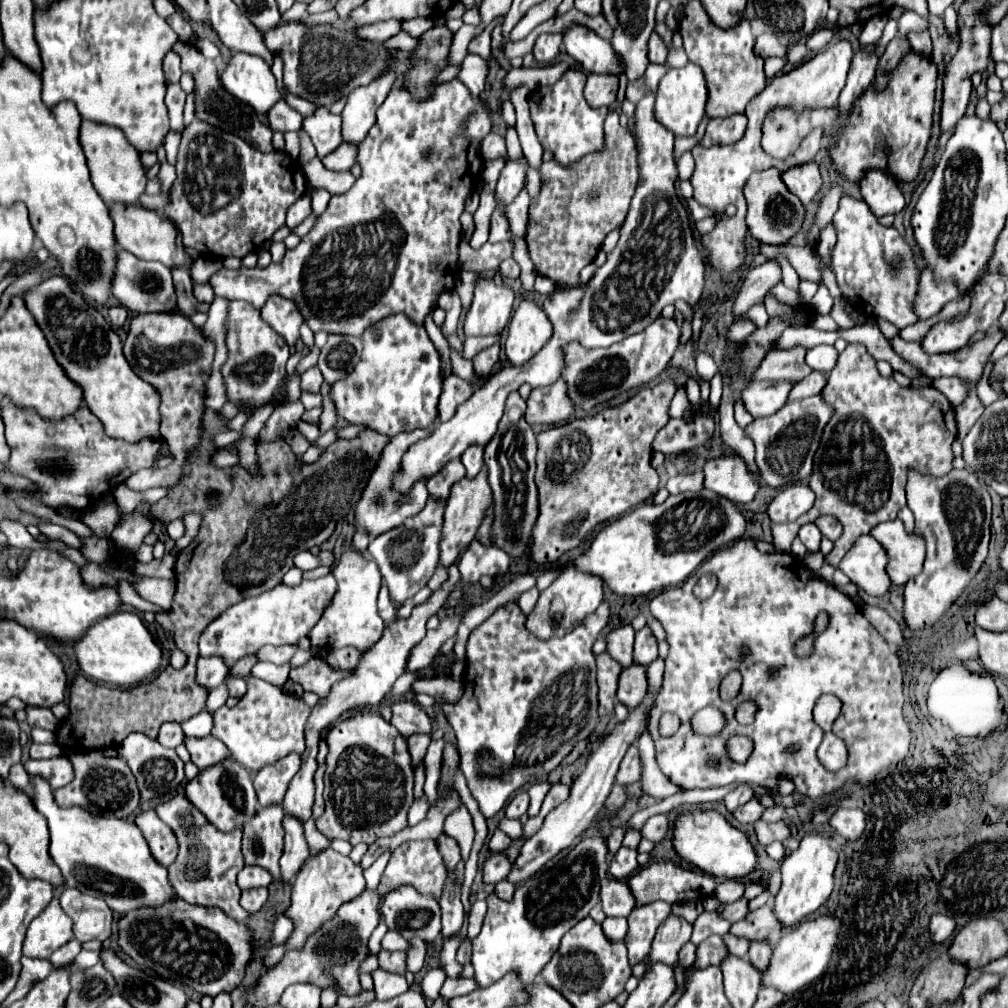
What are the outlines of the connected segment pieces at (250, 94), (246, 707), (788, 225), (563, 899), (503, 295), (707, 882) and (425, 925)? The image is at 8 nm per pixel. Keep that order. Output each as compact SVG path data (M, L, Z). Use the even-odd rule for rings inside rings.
M246 52L234 54L220 74L220 84L230 96L250 104L256 114L266 114L280 100L270 68L264 60Z
M248 678L246 696L234 706L222 706L214 712L212 736L220 738L234 760L244 764L250 772L258 772L266 764L274 764L290 752L304 752L304 728L310 716L310 708L300 696L288 694L278 686L260 678Z
M768 168L764 172L756 172L752 178L748 178L744 186L744 196L748 202L748 216L746 224L750 234L764 244L784 244L790 240L804 222L804 206L802 202L784 188L784 182L780 180L780 172L776 168Z
M604 836L584 838L576 846L572 846L570 852L554 868L550 868L542 876L530 878L528 882L516 886L516 892L514 892L510 902L500 900L494 892L486 898L488 912L484 916L484 926L482 926L482 932L472 940L472 966L476 970L476 982L482 988L494 984L496 980L500 980L504 974L508 974L512 970L518 972L520 980L526 982L526 984L532 984L538 978L544 964L558 950L558 944L560 944L562 936L576 922L586 918L594 904L598 904L598 900L600 900L600 880L606 876L606 868L608 868L606 866L606 856L608 856L608 846L606 846Z
M479 279L470 304L470 320L464 320L466 336L498 334L510 320L514 292L500 288L493 280Z
M654 862L654 864L642 866L636 874L632 874L628 878L628 886L630 886L632 894L636 896L636 906L650 904L654 900L662 900L668 904L686 902L686 900L702 900L702 898L714 894L714 890L716 890L716 882L710 874L684 870L682 866L676 866L672 862Z
M400 886L384 896L382 914L388 924L388 930L402 934L406 940L422 938L424 942L434 940L440 934L440 904L432 894L420 894L412 886Z

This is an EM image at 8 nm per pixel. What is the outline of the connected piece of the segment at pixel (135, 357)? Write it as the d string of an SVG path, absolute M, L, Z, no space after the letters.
M152 312L132 318L124 356L132 370L160 394L160 434L174 456L174 462L164 470L134 472L126 480L126 486L136 492L146 492L154 486L174 486L180 480L186 452L198 444L198 426L204 414L204 382L214 358L214 344L206 342L200 328L196 328L186 316L178 312Z

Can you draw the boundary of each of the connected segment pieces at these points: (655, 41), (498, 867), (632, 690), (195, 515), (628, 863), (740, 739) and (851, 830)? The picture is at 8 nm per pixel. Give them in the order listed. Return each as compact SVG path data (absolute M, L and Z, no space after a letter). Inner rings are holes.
M654 32L654 34L650 36L650 42L648 42L648 58L650 58L650 62L666 64L666 56L668 56L668 48L664 46L662 38Z
M494 852L494 856L484 864L484 876L482 876L482 882L484 884L490 884L490 886L496 886L498 882L502 882L508 872L510 872L510 862L508 858L502 854L502 852Z
M632 664L622 670L618 680L618 700L628 708L634 708L646 694L648 680L646 680L646 666Z
M188 512L184 514L184 526L186 526L186 532L180 540L176 540L176 546L178 550L184 550L196 536L198 536L198 530L200 530L200 522L202 522L203 516L200 512Z
M626 846L618 848L618 852L610 860L610 874L616 880L626 880L636 868L638 868L636 850L630 850Z
M730 736L726 744L728 744L728 748L726 748L728 758L736 764L744 764L748 760L748 756L752 754L752 748L754 748L750 738L746 738L746 736Z
M836 808L836 812L830 816L828 822L842 838L848 840L856 840L860 838L860 834L864 832L866 826L866 816L862 810L858 808Z

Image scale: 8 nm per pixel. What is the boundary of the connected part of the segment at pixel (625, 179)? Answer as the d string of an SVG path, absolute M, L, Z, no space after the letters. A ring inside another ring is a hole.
M610 110L606 116L602 150L586 154L572 166L562 166L556 160L544 162L540 180L542 188L528 212L528 256L536 272L550 278L554 286L574 288L580 270L596 258L606 234L624 222L638 182L636 142L628 128L620 126L618 112Z

